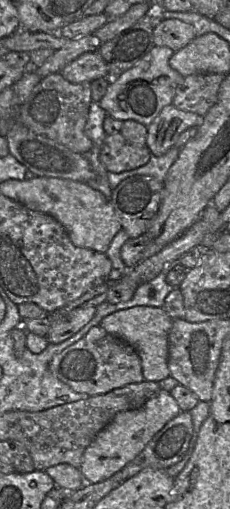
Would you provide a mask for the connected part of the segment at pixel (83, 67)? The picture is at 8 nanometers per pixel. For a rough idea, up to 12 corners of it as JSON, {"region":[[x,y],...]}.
{"region":[[98,51],[86,52],[60,72],[71,83],[108,77]]}

